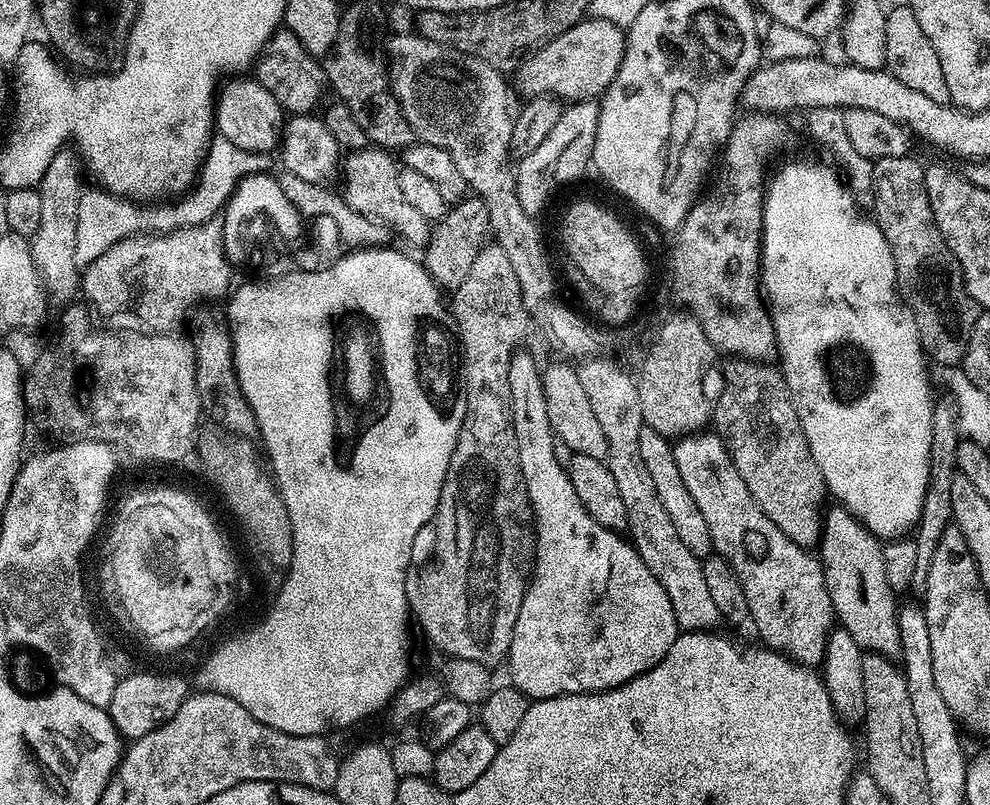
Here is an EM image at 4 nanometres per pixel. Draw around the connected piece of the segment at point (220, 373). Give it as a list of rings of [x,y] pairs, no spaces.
[[[200,306],[191,313],[190,325],[192,333],[190,339],[194,348],[194,362],[196,363],[196,385],[200,395],[201,405],[213,416],[215,423],[223,431],[241,438],[252,438],[257,435],[254,410],[246,402],[242,390],[238,386],[236,367],[232,361],[232,345],[227,327],[216,321],[216,316],[211,312],[211,307]]]

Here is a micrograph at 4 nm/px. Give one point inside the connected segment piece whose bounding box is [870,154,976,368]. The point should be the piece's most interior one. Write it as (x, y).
(930, 280)

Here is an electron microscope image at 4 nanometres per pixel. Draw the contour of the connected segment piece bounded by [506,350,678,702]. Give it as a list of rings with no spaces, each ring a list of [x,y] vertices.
[[[527,350],[517,351],[510,362],[510,410],[518,438],[518,462],[522,466],[522,478],[526,482],[528,500],[532,504],[536,554],[532,566],[532,575],[524,589],[522,610],[518,610],[518,622],[514,622],[514,634],[506,657],[506,665],[508,664],[509,670],[512,671],[511,683],[532,702],[549,700],[555,696],[569,696],[570,694],[582,694],[584,696],[587,692],[610,692],[612,689],[630,682],[635,676],[649,672],[655,664],[662,662],[662,658],[666,658],[670,646],[674,646],[678,635],[674,606],[670,606],[670,598],[666,598],[666,590],[662,586],[662,582],[658,582],[658,578],[654,578],[654,574],[650,574],[650,566],[646,566],[646,562],[642,562],[642,558],[636,553],[635,546],[623,535],[620,537],[619,531],[594,522],[594,518],[590,518],[586,506],[582,506],[582,498],[578,498],[578,494],[574,494],[574,482],[570,482],[567,467],[560,461],[556,453],[558,441],[550,426],[550,414],[546,410],[546,397],[543,393],[541,373],[541,369],[534,362],[531,352]]]

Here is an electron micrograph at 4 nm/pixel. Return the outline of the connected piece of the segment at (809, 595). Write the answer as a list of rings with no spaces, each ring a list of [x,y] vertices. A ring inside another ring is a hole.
[[[701,430],[692,433],[691,436],[681,436],[672,444],[672,453],[674,454],[674,463],[678,465],[678,475],[682,477],[682,483],[686,485],[686,490],[690,490],[690,494],[694,497],[694,502],[698,502],[698,511],[701,512],[706,526],[710,530],[710,538],[715,555],[722,557],[725,562],[732,567],[734,574],[738,574],[738,582],[742,582],[742,590],[746,590],[746,602],[750,602],[750,621],[751,627],[756,627],[756,632],[761,636],[763,643],[771,648],[774,652],[782,652],[784,655],[795,660],[796,663],[805,666],[820,666],[824,663],[824,651],[826,650],[826,638],[828,633],[834,627],[834,613],[832,611],[832,603],[830,602],[830,594],[826,590],[826,578],[824,577],[824,567],[820,565],[819,559],[809,549],[798,546],[794,542],[790,542],[790,538],[786,538],[786,534],[782,534],[782,530],[778,530],[778,526],[774,526],[774,522],[770,522],[770,518],[766,518],[766,514],[758,506],[758,502],[754,502],[754,498],[750,494],[750,490],[746,490],[746,482],[742,482],[742,474],[738,474],[738,470],[734,466],[734,462],[728,453],[728,447],[725,446],[723,440],[712,430]]]

